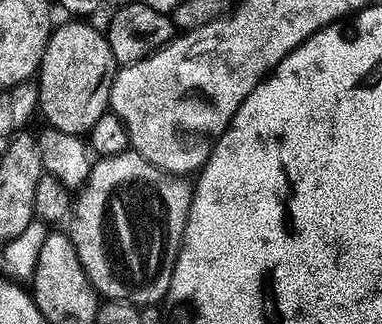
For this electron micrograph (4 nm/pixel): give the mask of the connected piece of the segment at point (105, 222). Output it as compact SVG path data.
M136 152L116 154L110 158L98 157L90 165L89 175L83 185L76 191L75 201L71 206L71 217L67 222L67 233L70 241L73 242L73 248L79 258L79 264L83 264L83 272L87 272L87 280L91 280L91 284L102 299L110 302L127 302L138 308L160 303L164 299L171 284L177 253L181 251L181 238L185 234L185 225L189 219L189 209L193 199L193 186L185 182L188 181L184 177L168 174L165 170L155 168L155 164L151 164L144 156Z

